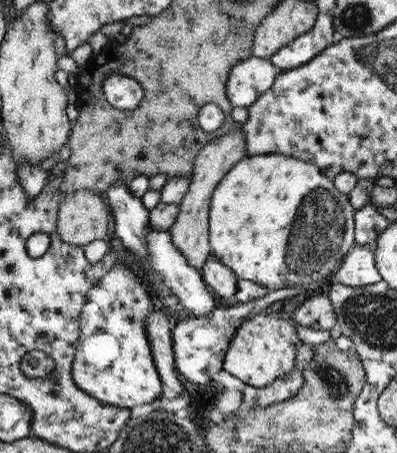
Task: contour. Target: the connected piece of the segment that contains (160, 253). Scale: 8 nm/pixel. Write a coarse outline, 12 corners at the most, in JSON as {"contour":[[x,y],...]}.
{"contour":[[147,226],[150,266],[189,315],[215,309],[172,234]]}

